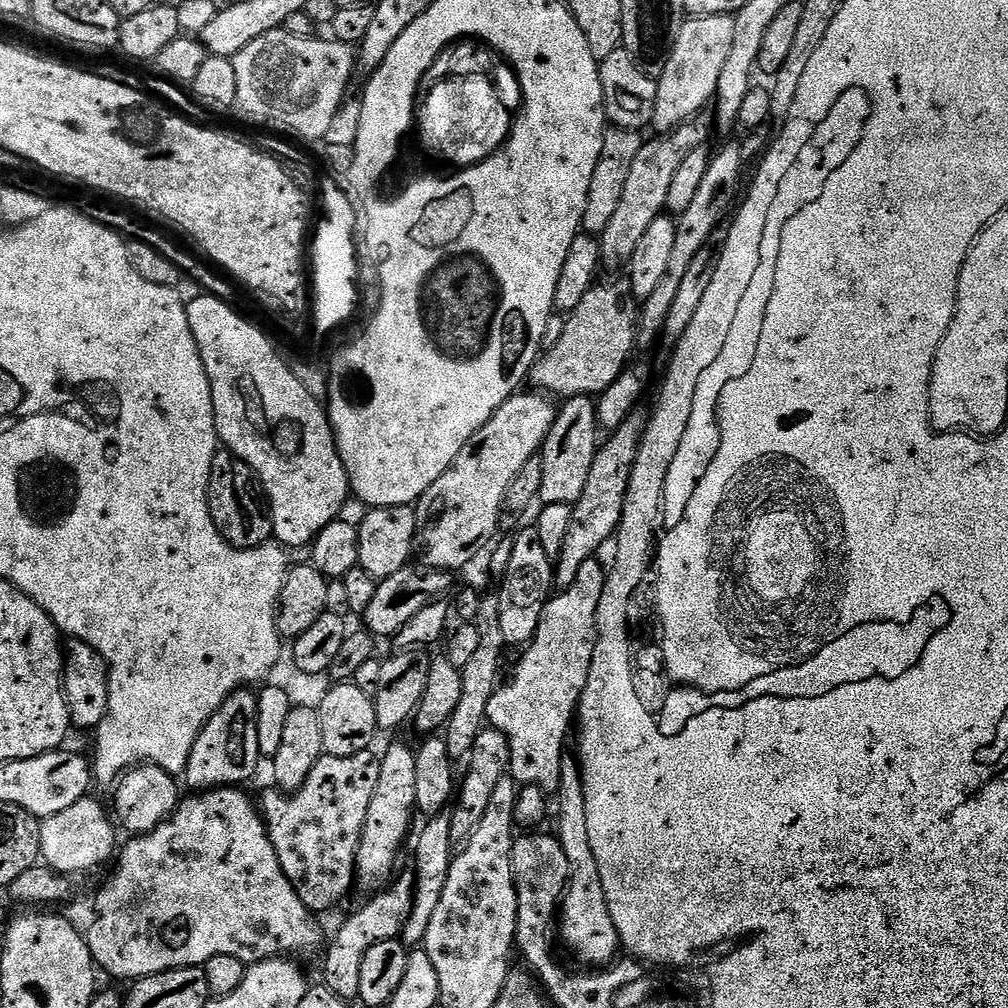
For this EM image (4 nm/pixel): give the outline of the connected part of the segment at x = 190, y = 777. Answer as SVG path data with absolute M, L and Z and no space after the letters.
M240 689L230 696L211 716L191 748L190 758L182 776L191 791L212 791L217 787L244 785L262 762L258 750L257 693L251 689Z

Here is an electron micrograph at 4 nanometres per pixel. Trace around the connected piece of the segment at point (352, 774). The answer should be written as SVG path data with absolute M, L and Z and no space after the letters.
M371 751L359 752L353 756L321 756L320 761L310 770L306 782L293 796L279 790L271 790L264 796L262 815L268 830L268 837L278 854L278 862L298 898L313 914L328 912L348 891L353 891L356 878L356 855L366 826L366 814L374 789L378 787L379 759Z

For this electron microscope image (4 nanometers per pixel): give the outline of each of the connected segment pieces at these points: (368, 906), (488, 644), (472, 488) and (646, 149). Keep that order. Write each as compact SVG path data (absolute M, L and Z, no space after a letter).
M397 875L383 890L369 895L368 900L340 929L336 937L327 945L324 956L323 983L334 995L349 1002L358 997L358 977L362 970L362 958L366 958L366 950L370 946L378 946L378 942L397 939L403 933L406 918L410 918L412 897L414 895L414 880L411 875Z
M492 594L491 596L485 595L480 601L478 651L475 652L474 658L470 658L469 664L460 669L462 674L462 698L458 701L454 714L448 719L448 723L442 732L446 750L453 762L459 762L460 759L463 761L470 756L475 739L486 728L486 706L490 706L490 698L496 692L502 680L502 677L500 677L500 655L506 651L506 645L502 630L499 629L497 624L498 614L497 597Z
M526 392L516 393L515 396L511 396L504 405L499 408L486 423L480 427L477 432L466 442L466 446L462 446L462 450L458 454L458 458L455 458L451 468L446 470L446 474L442 474L438 478L438 482L434 482L434 486L430 486L420 495L418 503L415 505L416 511L416 541L414 547L415 559L420 559L425 569L428 570L439 570L441 572L452 572L457 570L456 568L464 568L484 547L487 549L489 545L493 543L494 537L497 535L500 528L500 514L504 510L504 499L506 498L506 490L510 490L510 482L514 482L514 478L518 474L518 470L522 470L522 466L526 466L526 462L533 459L543 449L544 439L550 434L550 430L554 426L556 421L556 414L558 411L557 405L547 395L540 392Z
M711 111L699 112L692 120L687 120L680 128L673 132L653 135L645 139L644 145L638 150L634 163L630 165L630 175L626 177L626 187L622 199L614 215L610 217L606 230L599 233L600 263L605 269L623 265L634 254L639 240L644 237L650 222L658 218L666 209L666 193L670 190L670 181L673 180L678 166L698 146L708 144L708 135L714 132L714 116Z

